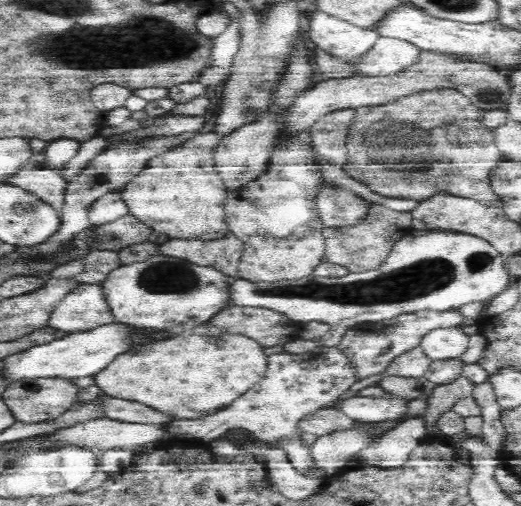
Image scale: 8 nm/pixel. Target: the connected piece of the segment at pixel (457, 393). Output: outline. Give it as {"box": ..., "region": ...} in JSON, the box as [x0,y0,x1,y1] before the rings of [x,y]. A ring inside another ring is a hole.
{"box":[425,376,475,437],"region":[[[460,376],[452,383],[438,385],[427,397],[427,408],[425,409],[425,419],[428,427],[433,428],[432,434],[440,437],[436,420],[442,412],[450,410],[454,403],[462,398],[473,394],[475,385],[466,378]]]}

